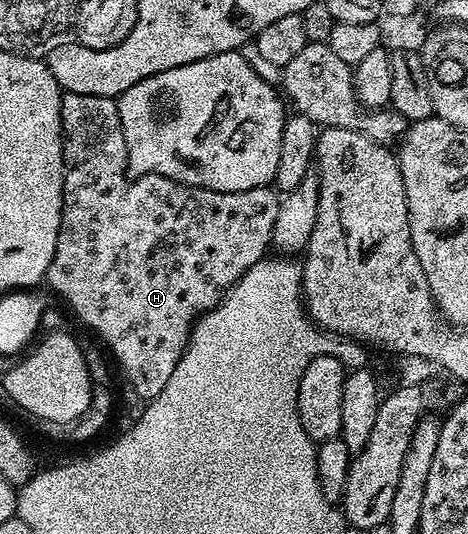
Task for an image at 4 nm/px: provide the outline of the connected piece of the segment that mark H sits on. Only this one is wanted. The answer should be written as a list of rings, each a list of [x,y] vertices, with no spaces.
[[[79,93],[62,94],[62,164],[64,172],[62,174],[62,222],[60,223],[60,231],[56,239],[56,255],[52,255],[52,263],[46,272],[45,284],[51,285],[68,304],[74,308],[74,313],[87,325],[90,329],[95,329],[102,336],[102,341],[108,348],[114,352],[114,357],[118,362],[117,368],[121,369],[173,369],[176,371],[176,363],[180,363],[182,352],[185,351],[186,345],[190,341],[190,330],[194,327],[194,322],[198,318],[206,314],[210,309],[215,309],[222,304],[223,297],[230,292],[230,288],[235,285],[252,268],[257,261],[263,260],[267,256],[268,250],[271,248],[270,236],[272,235],[272,226],[276,224],[276,211],[278,210],[279,194],[270,187],[256,187],[252,190],[236,191],[234,194],[221,194],[220,191],[212,191],[200,188],[200,186],[185,185],[184,183],[173,181],[165,178],[164,175],[144,174],[141,177],[131,178],[126,171],[126,151],[124,141],[124,131],[121,130],[121,119],[117,113],[117,100],[113,97],[101,97],[100,95],[80,95]]]

